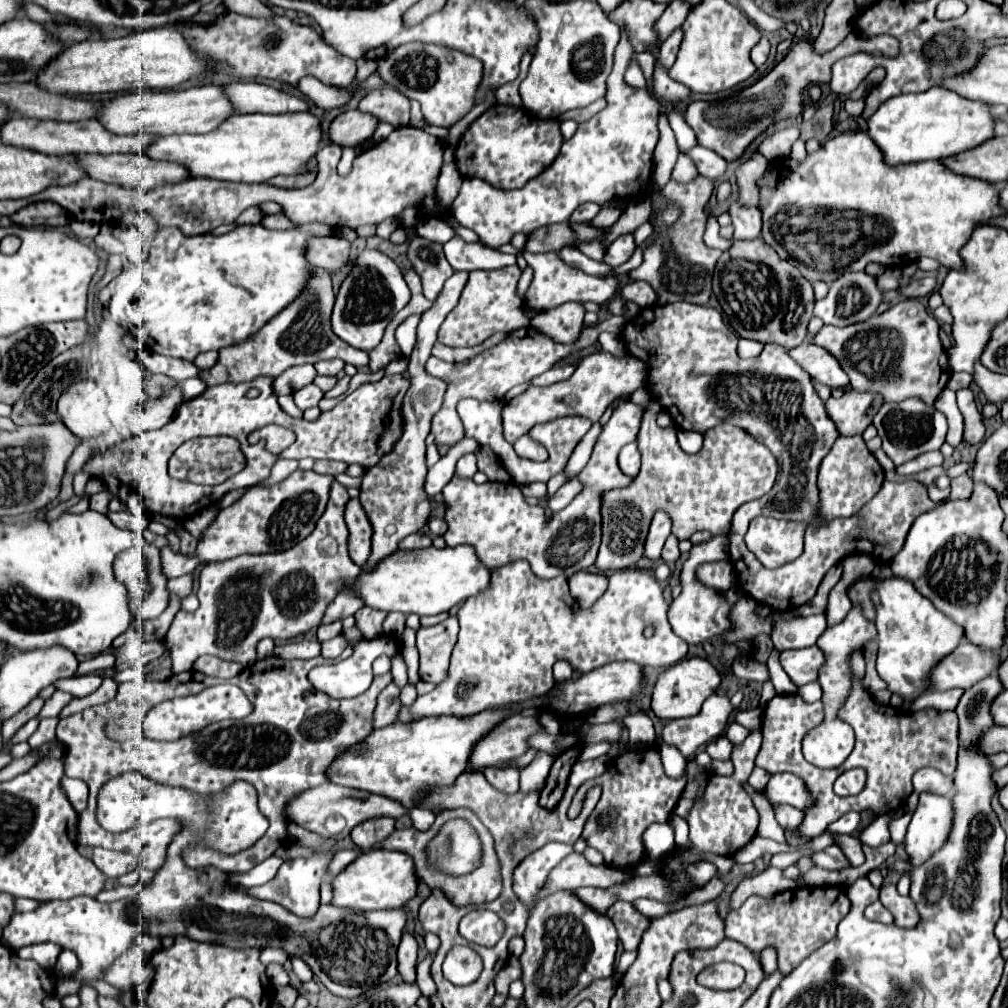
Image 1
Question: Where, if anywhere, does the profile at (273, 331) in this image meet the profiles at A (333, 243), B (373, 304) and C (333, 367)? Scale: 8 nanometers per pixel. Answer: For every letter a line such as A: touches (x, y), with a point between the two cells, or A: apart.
A: touches (322, 267)
B: touches (337, 335)
C: touches (331, 358)

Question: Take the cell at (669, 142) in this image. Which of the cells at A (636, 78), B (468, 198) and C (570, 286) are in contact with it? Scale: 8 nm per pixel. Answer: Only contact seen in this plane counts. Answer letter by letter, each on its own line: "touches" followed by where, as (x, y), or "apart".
A: apart
B: touches (655, 146)
C: apart

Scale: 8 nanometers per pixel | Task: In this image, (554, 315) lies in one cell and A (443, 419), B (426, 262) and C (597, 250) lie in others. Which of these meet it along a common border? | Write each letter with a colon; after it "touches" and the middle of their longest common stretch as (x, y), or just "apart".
A: touches (552, 336)
B: apart
C: apart

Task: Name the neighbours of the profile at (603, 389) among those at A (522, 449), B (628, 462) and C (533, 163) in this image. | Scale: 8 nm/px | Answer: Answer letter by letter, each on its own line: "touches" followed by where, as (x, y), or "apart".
A: touches (520, 438)
B: apart
C: apart

